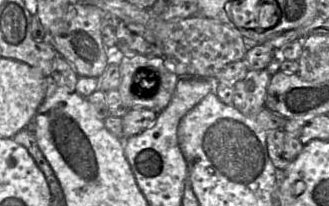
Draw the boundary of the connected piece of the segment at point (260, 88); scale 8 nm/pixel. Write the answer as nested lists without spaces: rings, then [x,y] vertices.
[[[267,69],[250,70],[246,76],[233,85],[234,97],[233,106],[237,108],[246,117],[254,118],[265,107],[265,99],[271,75]]]

